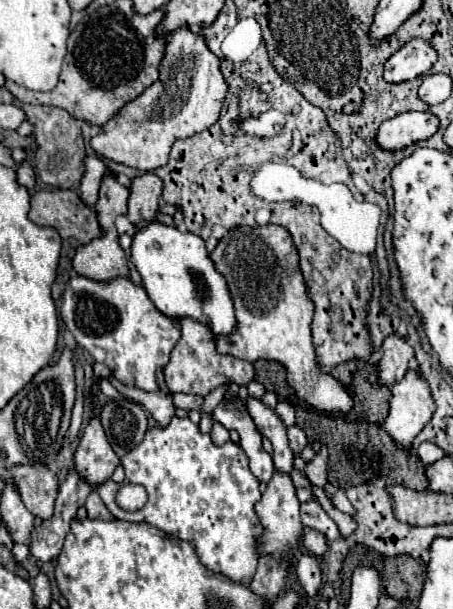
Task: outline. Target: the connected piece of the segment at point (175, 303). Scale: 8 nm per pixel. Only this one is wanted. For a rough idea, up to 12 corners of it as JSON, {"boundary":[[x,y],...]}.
{"boundary":[[159,221],[131,261],[153,305],[219,335],[235,329],[225,277],[201,237]]}

